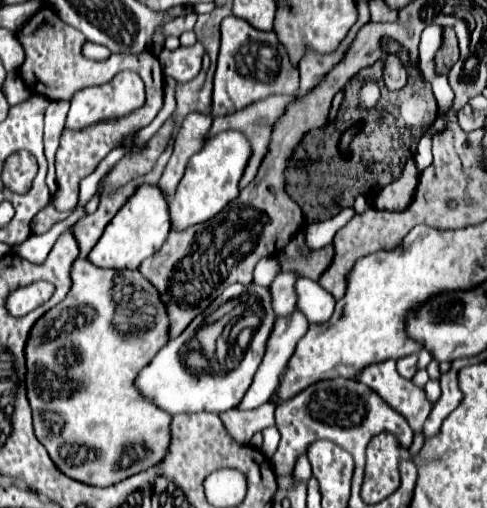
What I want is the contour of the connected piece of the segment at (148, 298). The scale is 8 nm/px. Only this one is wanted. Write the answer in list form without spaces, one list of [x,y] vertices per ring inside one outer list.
[[[77,257],[71,269],[71,277],[73,285],[67,297],[55,307],[59,315],[67,313],[67,321],[59,323],[59,327],[73,327],[71,333],[29,335],[25,347],[27,399],[33,411],[35,435],[47,449],[57,469],[85,485],[109,487],[159,463],[169,445],[171,415],[143,399],[133,385],[137,373],[151,361],[161,345],[167,343],[169,319],[157,295],[157,289],[153,289],[153,285],[139,271],[99,269],[93,267],[87,257]]]

